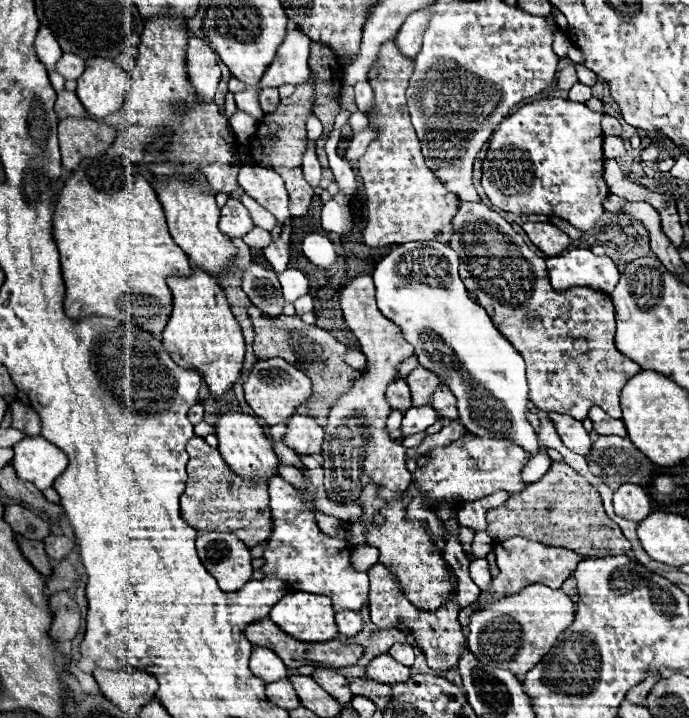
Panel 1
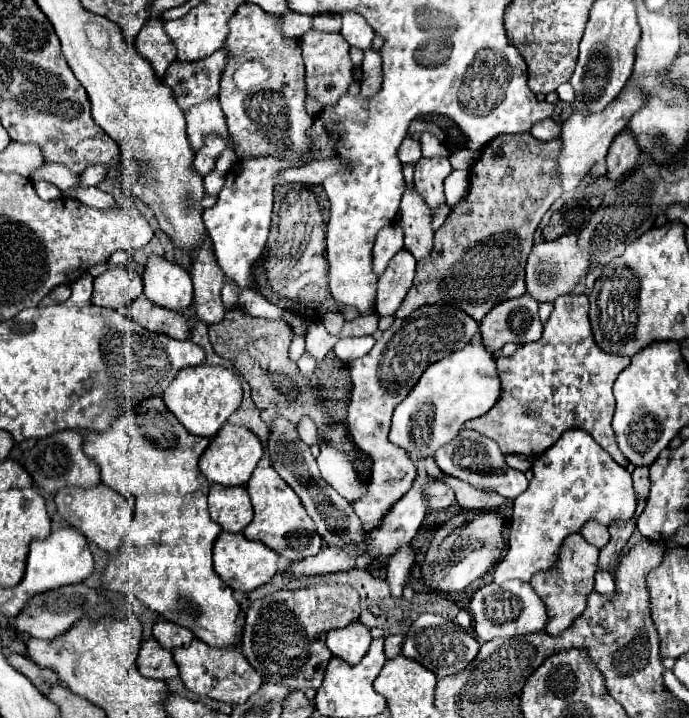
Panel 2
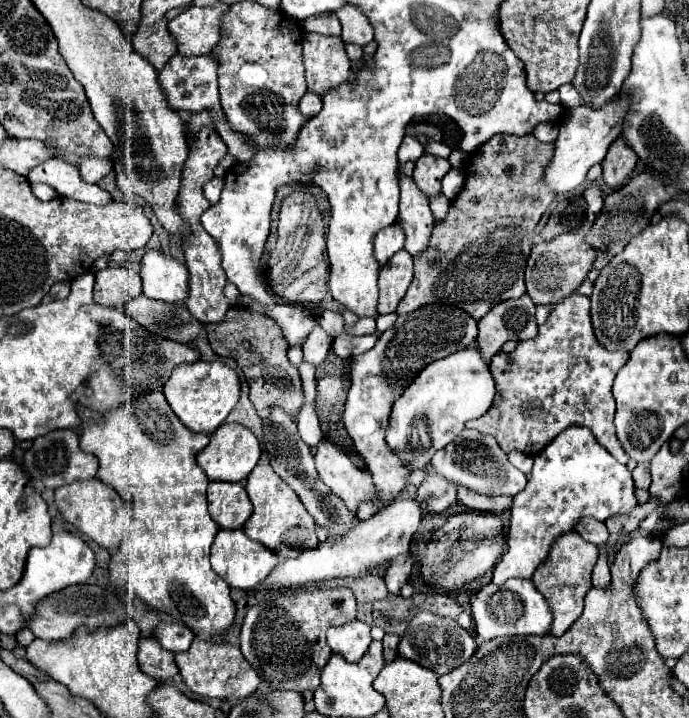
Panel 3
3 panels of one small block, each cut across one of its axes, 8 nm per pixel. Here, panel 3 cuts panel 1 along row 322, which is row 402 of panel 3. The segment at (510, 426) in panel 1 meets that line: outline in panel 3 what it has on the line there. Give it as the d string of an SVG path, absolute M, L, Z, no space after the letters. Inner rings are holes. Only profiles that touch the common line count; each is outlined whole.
M472 344L472 346L468 346L468 348L464 348L456 354L450 354L442 360L436 360L436 362L428 364L414 378L414 382L406 388L402 398L396 400L394 406L392 406L390 426L388 426L388 432L386 432L386 442L388 442L388 446L392 446L398 452L398 456L408 466L426 466L430 462L430 458L434 456L434 452L438 452L440 448L450 444L464 430L464 424L468 420L480 418L482 414L488 412L488 408L494 402L494 396L496 396L496 382L492 378L490 364L482 358L476 344Z

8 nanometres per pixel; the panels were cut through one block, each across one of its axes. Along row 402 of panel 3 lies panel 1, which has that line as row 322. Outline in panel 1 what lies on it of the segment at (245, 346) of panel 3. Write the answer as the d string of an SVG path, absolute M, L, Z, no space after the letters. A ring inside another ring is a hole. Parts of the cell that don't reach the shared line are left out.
M250 306L248 314L250 314L250 320L256 330L256 340L254 340L256 356L260 360L262 358L286 358L298 370L306 372L312 380L312 396L310 396L308 404L300 406L296 412L302 416L314 416L320 420L328 418L330 408L338 402L340 396L344 396L352 388L354 380L360 376L358 370L344 364L346 346L342 342L338 342L330 332L304 324L296 316L282 314L280 318L270 318L270 316L262 314L256 306Z

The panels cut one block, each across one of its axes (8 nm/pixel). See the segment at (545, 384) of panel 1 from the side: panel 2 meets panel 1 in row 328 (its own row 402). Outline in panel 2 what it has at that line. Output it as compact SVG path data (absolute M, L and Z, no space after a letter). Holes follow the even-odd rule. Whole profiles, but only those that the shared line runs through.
M584 294L580 296L558 296L554 300L554 312L550 314L548 322L544 324L544 334L540 342L524 344L516 350L514 356L500 356L496 358L500 380L502 380L502 400L486 412L486 416L480 416L476 420L470 420L464 424L468 430L476 430L488 438L492 438L502 454L520 454L526 458L538 458L542 452L546 452L566 430L578 428L590 432L590 436L620 464L628 466L626 456L616 446L614 432L610 428L610 416L614 416L614 394L612 386L618 374L630 364L626 356L610 356L608 352L602 352L592 338L590 322L588 322L588 298Z

